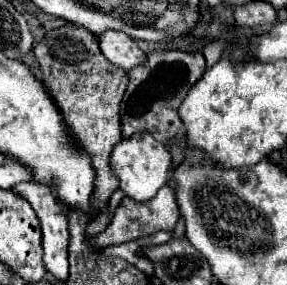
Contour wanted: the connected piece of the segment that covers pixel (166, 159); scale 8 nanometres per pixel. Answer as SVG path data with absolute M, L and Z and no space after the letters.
M131 135L123 141L119 141L113 147L111 153L111 171L119 181L119 189L125 193L129 199L137 201L147 201L157 195L157 191L169 181L169 169L171 169L171 153L167 145L155 141L151 135Z

